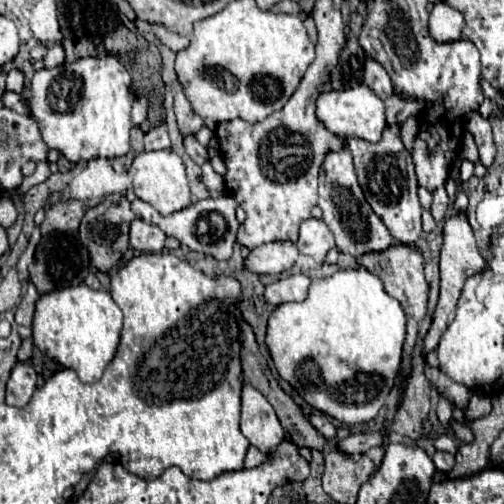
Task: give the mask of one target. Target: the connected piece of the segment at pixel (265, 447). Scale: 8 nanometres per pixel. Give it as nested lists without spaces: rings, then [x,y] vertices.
[[[249,382],[241,388],[241,432],[261,452],[273,452],[285,438],[273,406]]]

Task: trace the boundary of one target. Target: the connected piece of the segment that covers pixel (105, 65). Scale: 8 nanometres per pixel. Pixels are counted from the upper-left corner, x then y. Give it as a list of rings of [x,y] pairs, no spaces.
[[[81,58],[57,68],[37,70],[31,80],[31,116],[37,120],[49,148],[61,152],[71,162],[91,158],[115,158],[129,152],[131,122],[131,76],[115,58]]]

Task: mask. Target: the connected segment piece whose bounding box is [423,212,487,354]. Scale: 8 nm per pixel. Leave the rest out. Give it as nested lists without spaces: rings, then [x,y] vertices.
[[[455,212],[453,216],[449,216],[445,220],[445,228],[443,228],[443,248],[441,248],[441,296],[439,296],[439,304],[437,304],[437,310],[435,310],[435,318],[433,318],[433,324],[431,324],[431,330],[427,332],[425,336],[425,344],[423,344],[423,354],[431,352],[433,348],[437,348],[443,332],[447,330],[447,326],[455,320],[455,306],[457,306],[457,300],[459,300],[459,294],[461,294],[461,288],[465,284],[465,280],[469,276],[475,276],[479,274],[481,270],[485,270],[487,262],[485,258],[479,254],[479,248],[477,248],[477,242],[475,242],[475,236],[473,236],[473,230],[467,222],[467,216],[465,212]]]

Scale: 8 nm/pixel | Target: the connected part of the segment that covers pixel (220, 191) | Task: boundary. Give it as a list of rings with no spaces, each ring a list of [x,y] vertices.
[[[205,162],[203,166],[203,174],[201,174],[201,180],[205,184],[205,188],[209,190],[211,196],[223,196],[225,194],[225,180],[221,174],[217,174],[213,168],[211,168],[211,162]]]

